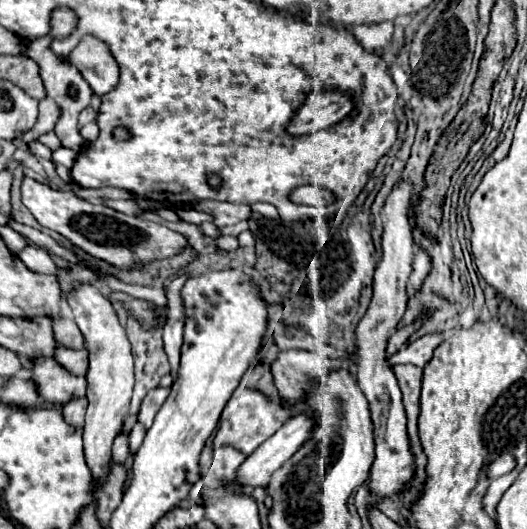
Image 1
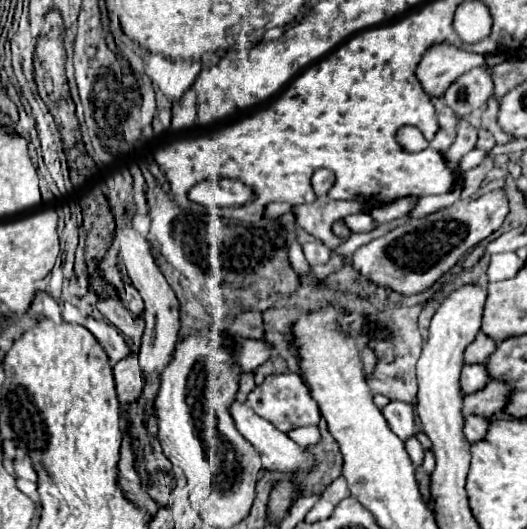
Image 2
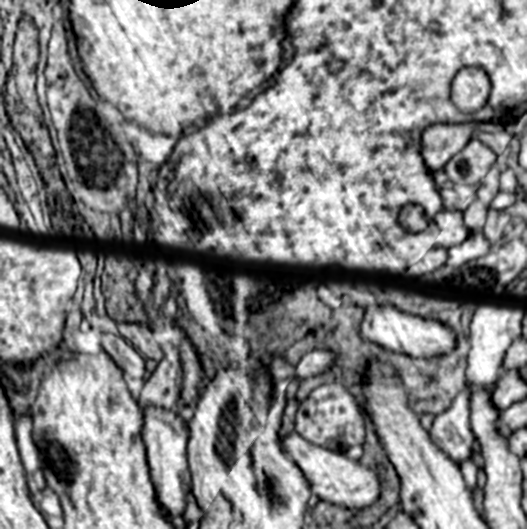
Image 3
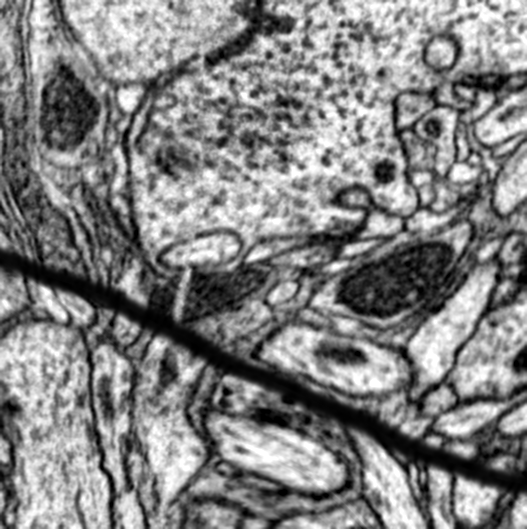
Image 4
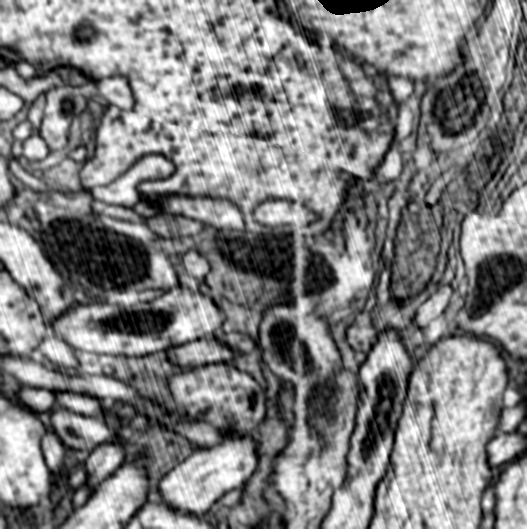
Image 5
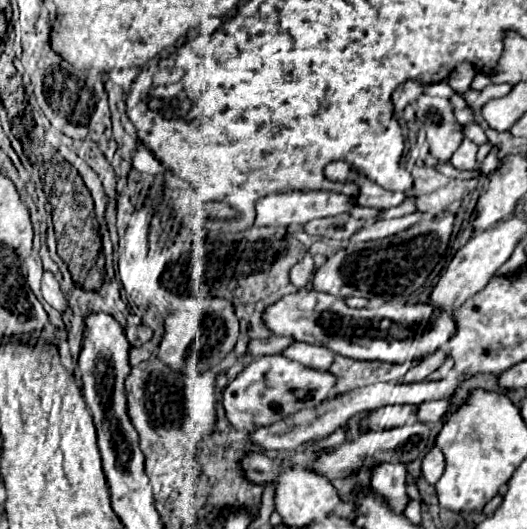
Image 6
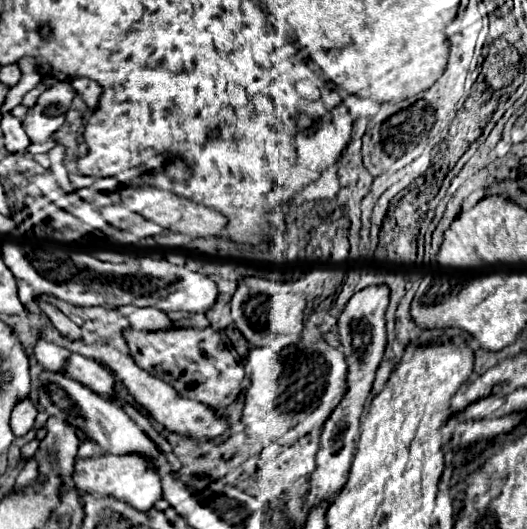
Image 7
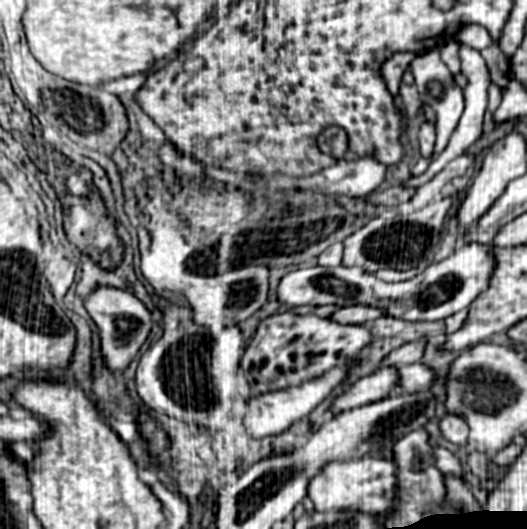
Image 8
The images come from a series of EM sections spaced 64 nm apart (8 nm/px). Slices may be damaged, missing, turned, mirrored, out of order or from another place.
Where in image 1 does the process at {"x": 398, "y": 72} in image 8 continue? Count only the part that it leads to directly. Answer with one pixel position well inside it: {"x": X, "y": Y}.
{"x": 90, "y": 57}

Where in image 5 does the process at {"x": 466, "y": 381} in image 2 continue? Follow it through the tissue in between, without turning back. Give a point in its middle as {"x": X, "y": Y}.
{"x": 82, "y": 405}

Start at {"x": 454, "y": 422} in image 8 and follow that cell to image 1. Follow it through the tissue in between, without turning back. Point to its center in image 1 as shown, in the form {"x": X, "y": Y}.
{"x": 73, "y": 413}

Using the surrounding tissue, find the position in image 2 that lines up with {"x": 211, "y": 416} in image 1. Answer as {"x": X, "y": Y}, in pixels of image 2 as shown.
{"x": 332, "y": 422}

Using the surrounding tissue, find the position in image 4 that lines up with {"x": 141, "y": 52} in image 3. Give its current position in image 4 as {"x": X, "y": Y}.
{"x": 126, "y": 0}

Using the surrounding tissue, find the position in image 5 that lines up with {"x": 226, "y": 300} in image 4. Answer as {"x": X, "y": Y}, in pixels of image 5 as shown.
{"x": 253, "y": 264}

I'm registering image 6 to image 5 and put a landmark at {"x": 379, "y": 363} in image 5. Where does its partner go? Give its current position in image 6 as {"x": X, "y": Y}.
{"x": 113, "y": 358}

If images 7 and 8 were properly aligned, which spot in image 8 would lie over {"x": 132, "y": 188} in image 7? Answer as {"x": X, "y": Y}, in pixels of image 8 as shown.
{"x": 373, "y": 169}

